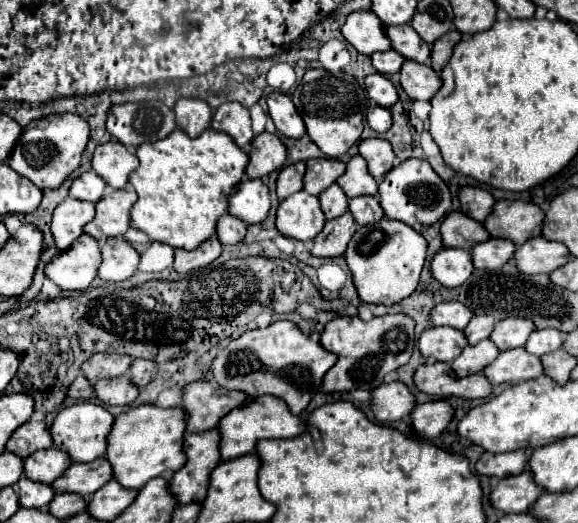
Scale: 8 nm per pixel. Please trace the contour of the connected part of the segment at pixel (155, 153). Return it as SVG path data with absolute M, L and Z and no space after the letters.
M177 128L163 140L141 144L137 156L141 164L129 178L139 196L131 208L131 222L151 240L183 250L195 250L215 234L217 220L227 214L227 198L243 180L249 162L231 136L213 128L199 138L189 138Z

